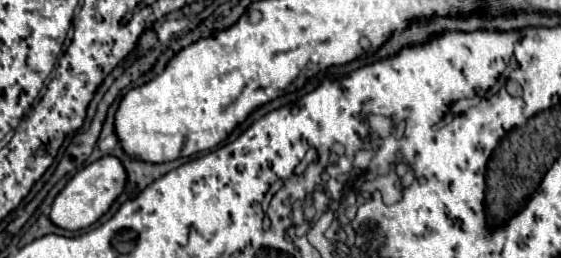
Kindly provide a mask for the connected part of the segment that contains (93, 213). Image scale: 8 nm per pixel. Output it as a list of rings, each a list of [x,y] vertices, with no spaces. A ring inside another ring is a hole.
[[[101,157],[99,161],[83,167],[69,183],[67,187],[57,195],[53,209],[51,209],[51,221],[67,231],[79,231],[89,225],[93,225],[103,213],[109,211],[113,201],[123,193],[127,181],[127,173],[123,163],[117,157]]]

